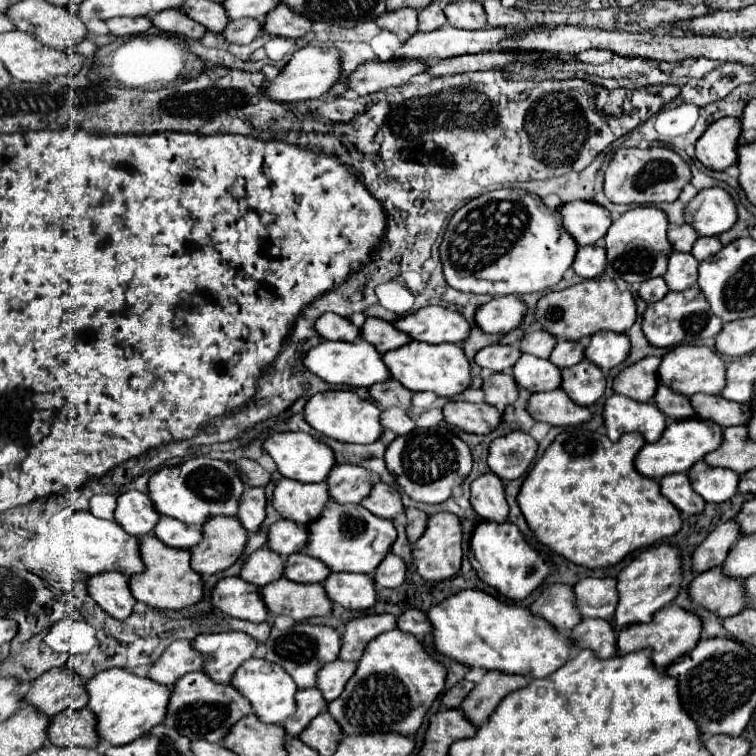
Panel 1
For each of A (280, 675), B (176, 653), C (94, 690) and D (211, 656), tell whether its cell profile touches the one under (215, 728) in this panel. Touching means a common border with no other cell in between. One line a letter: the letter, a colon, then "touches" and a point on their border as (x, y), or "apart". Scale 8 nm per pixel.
A: touches (242, 695)
B: touches (183, 675)
C: touches (167, 705)
D: touches (213, 680)

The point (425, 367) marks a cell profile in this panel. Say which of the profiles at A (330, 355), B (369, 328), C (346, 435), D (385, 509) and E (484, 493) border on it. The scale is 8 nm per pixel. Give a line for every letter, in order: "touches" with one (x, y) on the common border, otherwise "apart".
A: touches (386, 366)
B: touches (396, 348)
C: apart
D: apart
E: apart

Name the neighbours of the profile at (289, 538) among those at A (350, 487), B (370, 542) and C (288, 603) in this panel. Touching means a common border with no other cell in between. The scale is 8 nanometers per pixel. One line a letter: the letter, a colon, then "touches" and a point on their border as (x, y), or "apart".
A: apart
B: touches (307, 538)
C: apart

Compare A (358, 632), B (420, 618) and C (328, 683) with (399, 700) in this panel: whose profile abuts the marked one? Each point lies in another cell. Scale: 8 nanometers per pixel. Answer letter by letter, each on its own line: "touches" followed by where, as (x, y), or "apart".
A: touches (373, 638)
B: touches (408, 632)
C: touches (344, 686)

